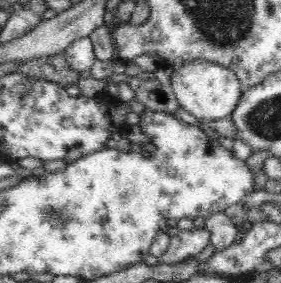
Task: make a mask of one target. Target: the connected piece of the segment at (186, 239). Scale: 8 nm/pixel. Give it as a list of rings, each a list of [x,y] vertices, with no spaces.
[[[194,227],[189,231],[179,231],[171,238],[167,250],[160,256],[159,262],[175,264],[199,254],[211,242],[211,233],[207,229]]]

